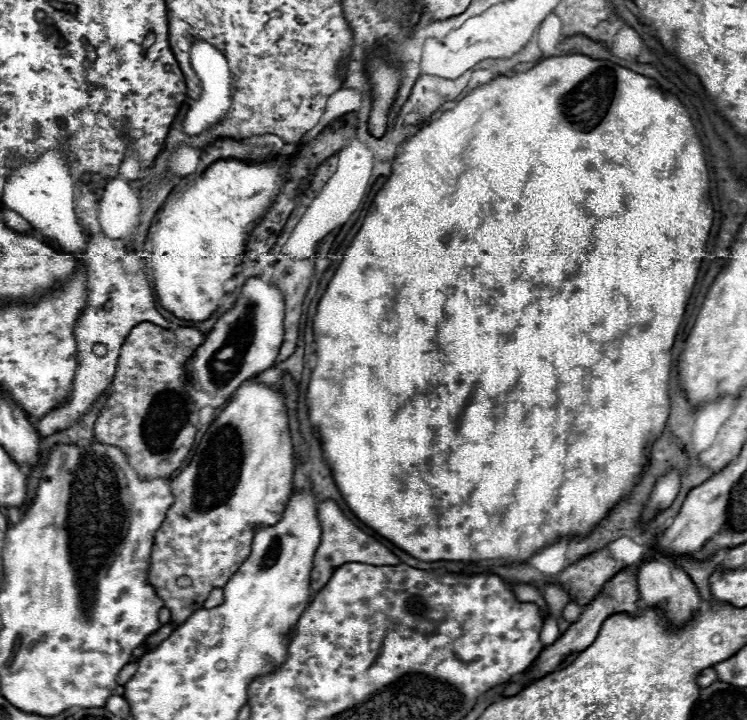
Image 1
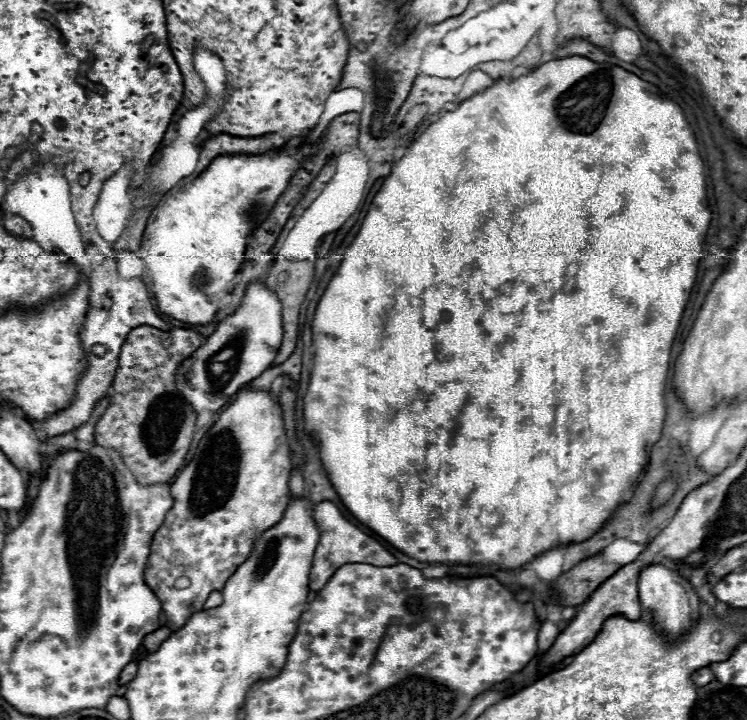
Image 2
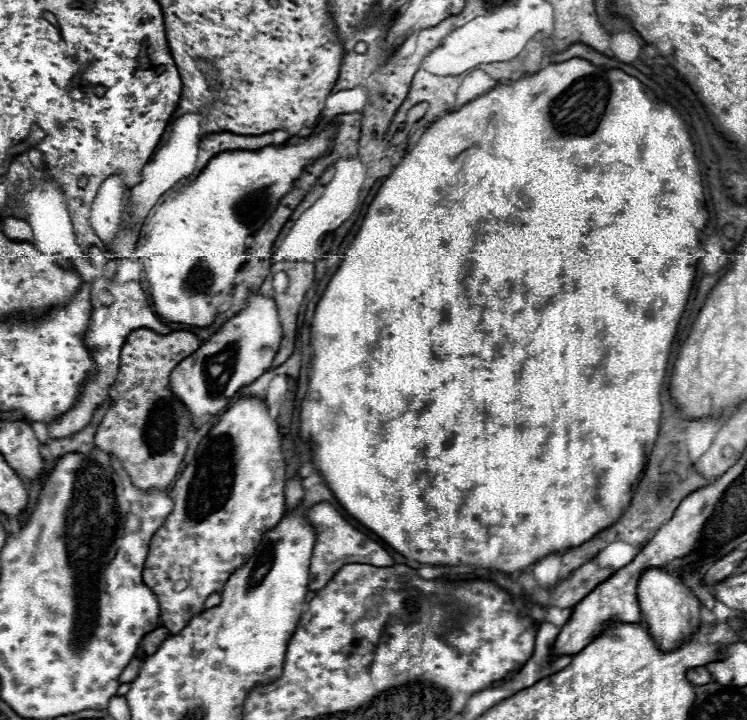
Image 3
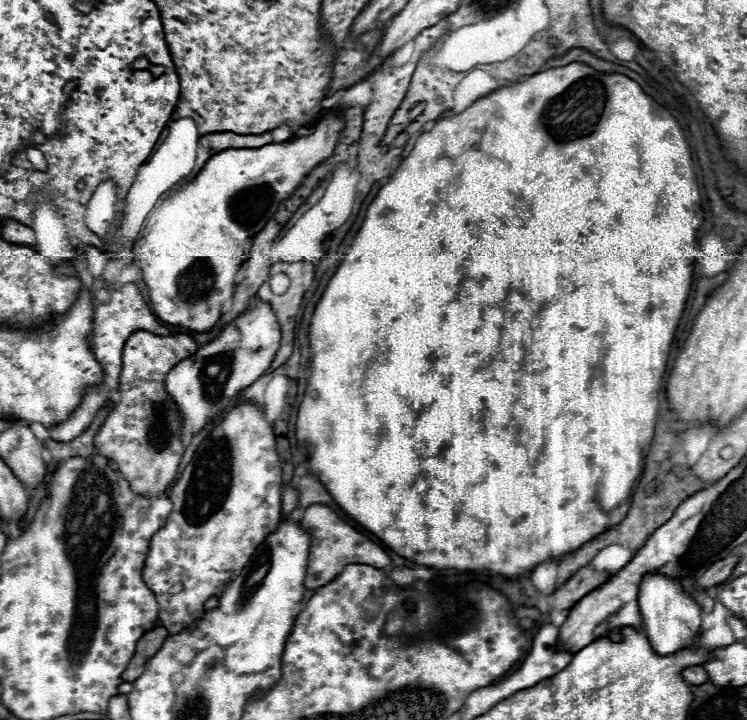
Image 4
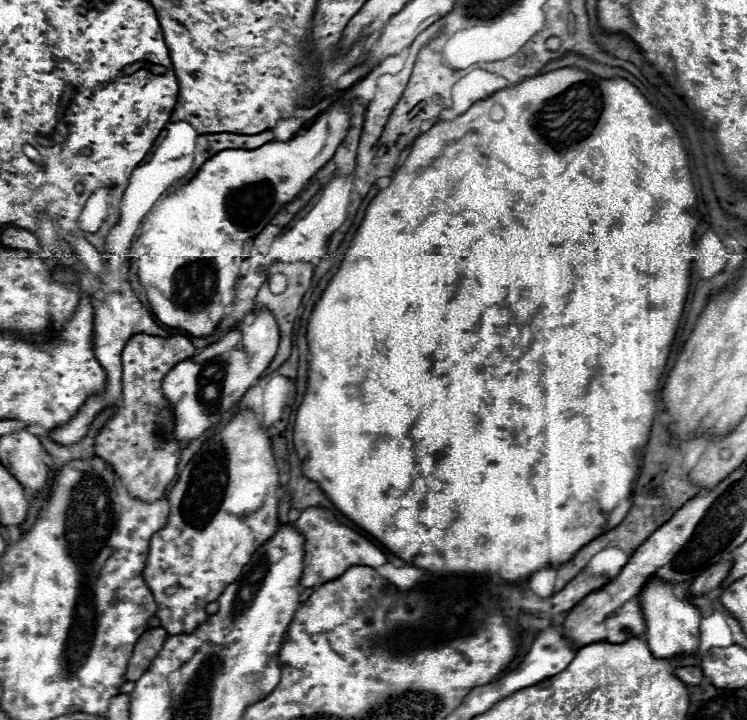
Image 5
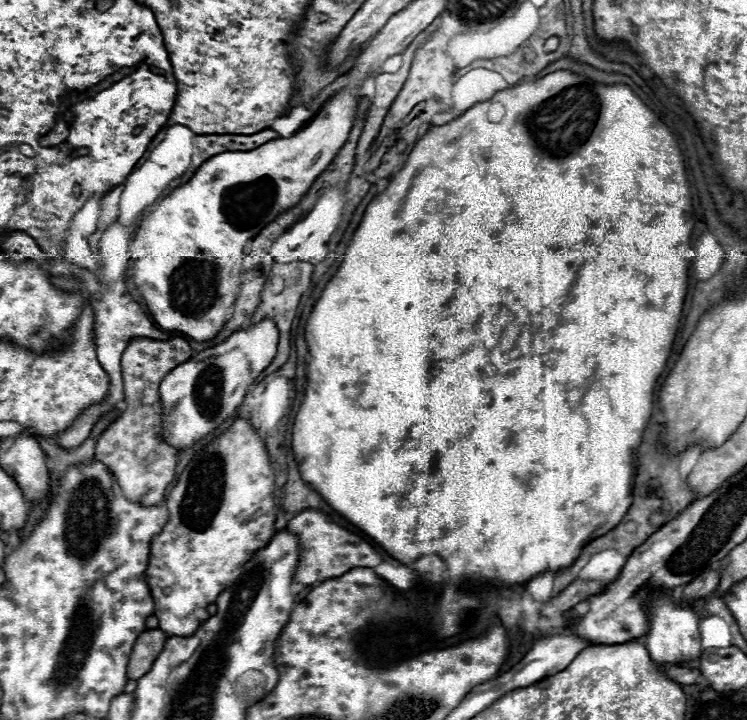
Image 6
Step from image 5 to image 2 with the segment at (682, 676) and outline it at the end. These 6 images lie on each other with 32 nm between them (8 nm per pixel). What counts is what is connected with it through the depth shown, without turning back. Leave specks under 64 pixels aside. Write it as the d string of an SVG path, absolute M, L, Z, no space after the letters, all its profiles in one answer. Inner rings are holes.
M698 668L694 674L692 674L692 682L696 686L704 686L704 684L710 684L714 680L714 674L710 672L710 668Z

